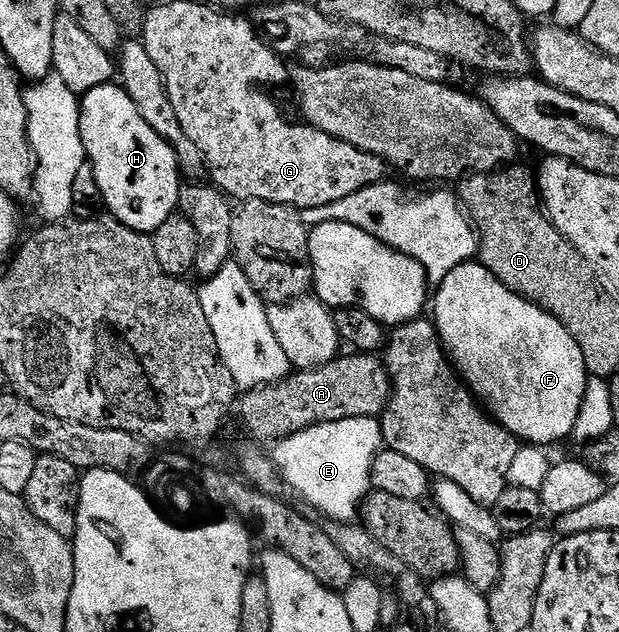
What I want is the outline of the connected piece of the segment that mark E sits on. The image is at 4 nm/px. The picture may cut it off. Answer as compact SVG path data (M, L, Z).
M371 416L326 422L287 436L275 448L276 466L280 469L281 481L286 482L287 487L289 484L310 507L317 508L324 518L352 522L357 519L358 509L372 488L372 459L382 448L382 424L379 419Z

